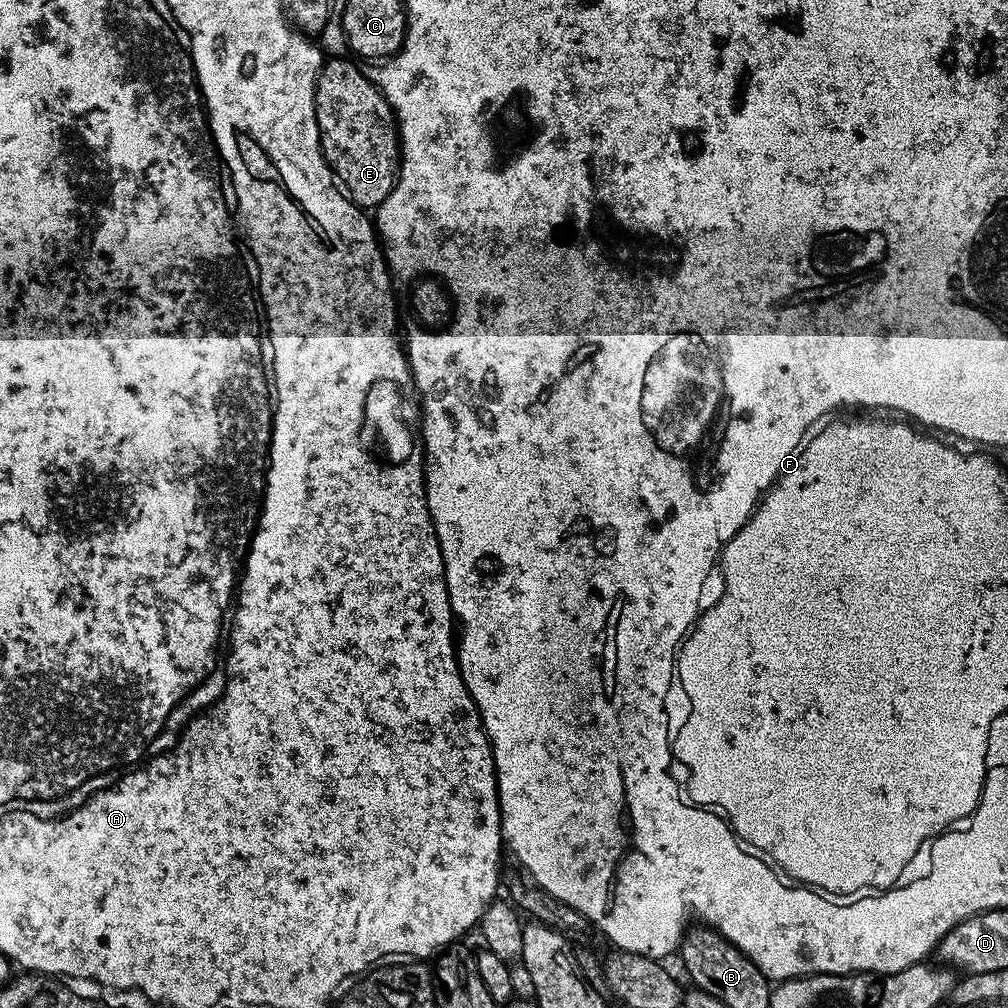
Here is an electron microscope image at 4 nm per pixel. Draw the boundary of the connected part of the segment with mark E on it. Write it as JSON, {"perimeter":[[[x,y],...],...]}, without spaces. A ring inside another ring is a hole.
{"perimeter":[[[344,56],[329,57],[320,68],[315,84],[315,116],[318,122],[320,148],[330,165],[333,175],[346,191],[349,199],[365,210],[380,206],[389,196],[399,171],[400,143],[399,127],[392,107],[386,102],[376,85],[369,79],[367,73]]]}

